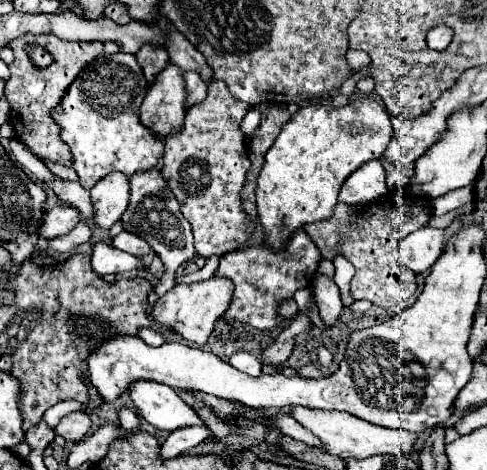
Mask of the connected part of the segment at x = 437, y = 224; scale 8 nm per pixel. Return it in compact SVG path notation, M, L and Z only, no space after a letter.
M458 211L449 212L442 217L432 216L429 222L425 226L433 228L447 228L452 221L457 217Z

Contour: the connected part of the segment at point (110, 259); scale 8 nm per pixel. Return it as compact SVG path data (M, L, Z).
M105 242L91 244L91 264L93 264L93 270L101 276L119 274L119 272L133 270L133 268L145 268L143 262L135 258L133 254L121 252L115 246L105 244Z

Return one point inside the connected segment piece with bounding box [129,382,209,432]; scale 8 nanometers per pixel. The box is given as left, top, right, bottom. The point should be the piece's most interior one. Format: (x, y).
(160, 405)

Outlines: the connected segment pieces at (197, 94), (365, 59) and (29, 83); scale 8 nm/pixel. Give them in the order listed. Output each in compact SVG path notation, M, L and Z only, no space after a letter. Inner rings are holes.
M185 72L187 90L189 90L189 106L199 104L207 96L207 82L201 78L199 72Z
M349 48L349 50L347 50L347 62L349 62L349 66L357 72L361 66L369 64L369 56L367 56L365 52L361 52L361 50Z
M29 34L29 36L17 38L17 42L11 42L9 48L13 48L15 60L9 66L11 78L5 84L5 96L11 104L9 122L13 124L15 138L21 140L41 162L55 162L55 164L63 164L71 168L71 148L65 146L65 142L61 140L61 128L53 120L51 112L59 106L59 102L67 94L73 80L81 74L81 70L103 52L103 44L101 42L91 42L91 44L61 42L55 36ZM29 44L39 44L41 48L45 48L53 56L53 62L47 68L37 68L27 54Z

